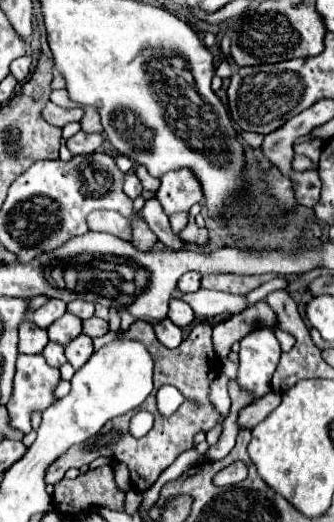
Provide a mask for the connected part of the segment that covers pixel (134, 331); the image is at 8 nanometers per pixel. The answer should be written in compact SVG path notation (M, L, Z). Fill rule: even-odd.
M135 321L131 325L131 329L125 331L125 335L131 335L131 339L139 339L149 349L151 357L155 359L155 373L153 373L155 389L151 391L151 395L141 405L141 409L151 411L155 415L153 429L145 437L135 439L135 437L129 435L129 419L131 419L129 413L121 415L119 419L111 419L111 423L107 423L99 431L99 435L95 435L89 441L85 441L83 445L79 445L79 449L67 449L57 461L53 461L47 467L47 477L45 477L47 485L59 483L69 467L77 467L79 469L81 465L89 465L93 459L105 455L109 459L117 459L117 461L125 463L129 467L129 473L131 473L131 483L135 486L133 489L139 491L139 493L143 493L177 459L177 455L181 455L183 451L187 451L187 449L193 447L195 433L209 431L217 423L215 409L209 403L207 395L209 395L211 381L219 375L221 363L214 351L213 343L211 343L211 325L209 323L195 325L191 329L189 337L177 349L167 349L165 345L161 345L157 341L155 333L153 333L153 327L149 323L145 323L145 321ZM161 385L173 385L185 397L185 401L181 403L181 407L171 417L163 417L157 411L157 405L155 405L155 393L157 393L157 389Z

